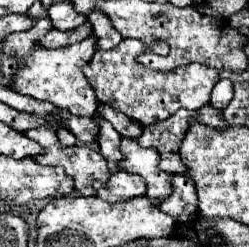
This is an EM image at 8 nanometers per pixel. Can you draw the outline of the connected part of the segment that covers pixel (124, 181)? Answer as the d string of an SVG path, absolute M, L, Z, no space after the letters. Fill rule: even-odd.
M121 170L121 172L111 174L107 184L95 182L95 190L97 190L97 196L107 202L121 202L121 200L145 196L147 186L145 186L143 178Z

